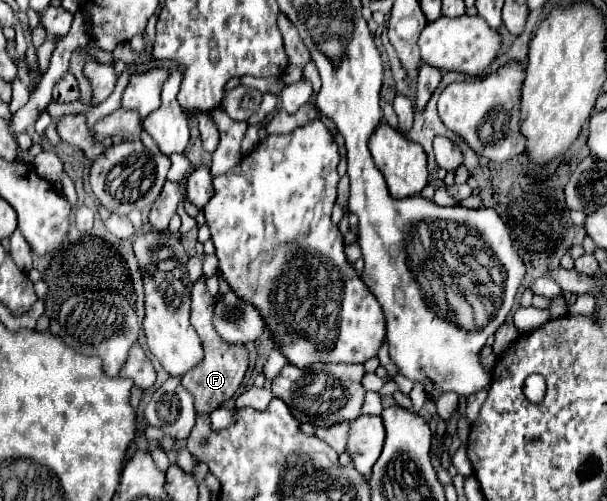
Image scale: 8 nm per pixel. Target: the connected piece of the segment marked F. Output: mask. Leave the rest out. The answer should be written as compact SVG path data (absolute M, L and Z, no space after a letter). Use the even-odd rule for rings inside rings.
M198 278L192 286L192 316L190 322L196 328L200 340L202 340L202 348L204 348L204 360L198 368L194 368L192 372L188 372L182 378L182 384L186 390L190 390L190 394L194 396L194 406L196 412L204 412L210 414L212 410L216 410L218 406L222 406L222 402L230 400L234 396L234 392L238 390L244 372L248 368L248 350L242 344L228 344L224 342L214 326L212 326L212 310L216 306L216 298L208 294L206 290L206 278Z

